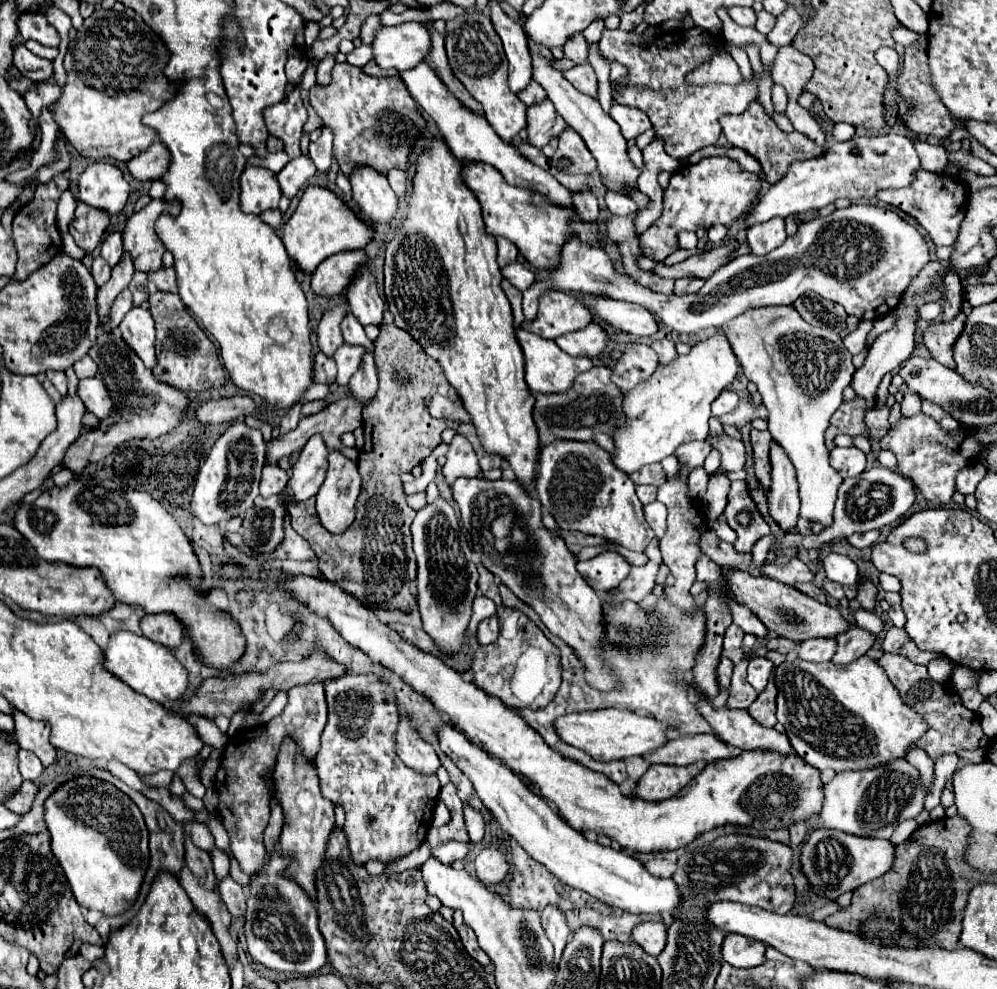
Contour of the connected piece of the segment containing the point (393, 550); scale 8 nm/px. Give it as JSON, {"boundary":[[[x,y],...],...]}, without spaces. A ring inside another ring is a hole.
{"boundary":[[[386,310],[384,313],[383,323],[380,326],[379,337],[375,341],[375,363],[379,369],[379,391],[373,397],[373,401],[363,409],[363,433],[365,433],[365,445],[359,453],[359,471],[363,477],[363,487],[359,493],[359,501],[357,501],[357,517],[353,521],[353,525],[349,525],[349,529],[341,535],[333,535],[329,533],[321,521],[317,521],[317,513],[315,513],[315,497],[307,499],[307,501],[291,501],[287,505],[287,513],[291,517],[291,525],[293,529],[309,541],[309,545],[313,547],[317,559],[319,559],[319,569],[323,573],[325,579],[335,581],[339,587],[343,587],[347,593],[355,595],[365,607],[371,609],[401,609],[401,611],[413,611],[417,607],[415,603],[415,595],[411,591],[411,583],[415,579],[415,557],[413,557],[413,543],[411,543],[411,523],[415,517],[415,511],[407,505],[407,493],[403,491],[403,481],[401,475],[403,473],[411,473],[411,469],[415,465],[419,465],[427,455],[431,455],[431,451],[441,443],[441,431],[447,427],[453,427],[457,433],[465,435],[473,449],[477,451],[479,457],[479,465],[483,471],[489,469],[497,469],[503,465],[503,461],[499,461],[499,457],[489,455],[481,449],[479,439],[475,435],[475,427],[471,423],[461,423],[461,421],[449,421],[449,419],[435,419],[431,417],[431,413],[427,411],[425,399],[433,397],[433,395],[445,395],[451,401],[459,399],[457,391],[449,385],[449,381],[443,377],[441,367],[435,359],[427,357],[425,351],[421,349],[421,345],[403,329],[395,327],[393,315]],[[397,369],[401,373],[409,373],[411,375],[411,385],[407,389],[397,389],[391,383],[391,371]]]}

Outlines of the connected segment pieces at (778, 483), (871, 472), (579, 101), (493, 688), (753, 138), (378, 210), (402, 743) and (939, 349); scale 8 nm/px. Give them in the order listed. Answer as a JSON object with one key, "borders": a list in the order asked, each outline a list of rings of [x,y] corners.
{"borders":[[[[773,441],[771,443],[771,493],[769,497],[769,513],[781,525],[781,529],[789,531],[797,525],[799,517],[799,497],[797,497],[797,481],[795,469],[785,455],[785,451]]],[[[887,467],[865,469],[861,475],[845,479],[841,483],[839,495],[837,495],[837,507],[835,507],[835,523],[829,529],[823,529],[819,535],[786,534],[784,536],[785,550],[792,545],[796,548],[813,549],[815,547],[817,549],[819,545],[823,545],[835,537],[849,537],[853,533],[865,533],[871,529],[881,529],[885,525],[891,525],[897,519],[901,519],[913,503],[915,503],[915,487],[907,477],[903,477],[897,471],[891,471]]],[[[529,41],[529,49],[531,49],[531,55],[533,55],[533,79],[547,91],[547,97],[553,101],[557,113],[567,121],[569,127],[573,127],[585,141],[587,149],[593,153],[593,157],[597,159],[597,171],[601,173],[603,183],[607,189],[613,189],[613,191],[619,191],[623,193],[623,185],[637,185],[637,177],[639,177],[639,171],[629,163],[625,151],[627,151],[627,141],[625,137],[621,135],[619,131],[619,125],[603,113],[601,105],[597,99],[589,97],[589,95],[583,95],[581,91],[577,91],[565,77],[559,69],[555,69],[551,65],[551,51],[545,49],[543,45],[539,43],[533,43]]],[[[521,617],[521,619],[519,619],[519,631],[517,631],[515,639],[505,639],[503,635],[499,635],[499,639],[497,639],[495,643],[485,645],[485,647],[479,647],[479,649],[475,651],[475,657],[473,657],[473,683],[475,683],[479,689],[487,691],[489,695],[499,697],[507,707],[513,707],[513,709],[515,709],[515,707],[525,707],[525,705],[513,695],[513,691],[511,691],[511,681],[513,681],[513,677],[515,677],[517,659],[519,659],[519,655],[521,655],[529,645],[539,647],[539,649],[547,655],[547,669],[549,669],[549,681],[547,681],[547,685],[545,685],[543,691],[533,699],[533,703],[531,703],[529,707],[531,707],[531,709],[541,709],[541,707],[545,707],[545,705],[555,697],[555,693],[557,693],[557,689],[559,689],[559,685],[561,685],[559,649],[557,649],[557,647],[543,635],[543,631],[541,631],[539,627],[535,627],[527,617]]],[[[757,101],[751,103],[745,113],[741,113],[741,115],[725,115],[725,117],[721,117],[719,123],[723,127],[723,135],[727,137],[727,141],[731,145],[745,149],[755,159],[759,159],[759,163],[763,167],[763,173],[765,173],[769,183],[775,183],[775,181],[779,181],[784,177],[793,161],[823,155],[823,149],[819,145],[813,145],[813,141],[809,141],[809,137],[805,137],[803,133],[797,133],[797,131],[785,133],[785,131],[781,131],[777,127],[777,123],[765,115],[763,105],[757,103]]],[[[359,167],[351,175],[351,187],[355,203],[371,223],[379,221],[387,225],[389,221],[395,219],[399,209],[399,199],[393,193],[385,175],[369,167]]],[[[403,717],[397,729],[397,755],[405,765],[423,775],[435,775],[437,769],[441,767],[433,747],[425,743]]],[[[961,309],[961,313],[957,313],[957,317],[953,321],[929,323],[927,329],[923,331],[923,345],[929,349],[931,357],[950,369],[956,367],[951,347],[953,347],[953,343],[957,341],[957,337],[963,331],[965,317],[967,315]]]]}

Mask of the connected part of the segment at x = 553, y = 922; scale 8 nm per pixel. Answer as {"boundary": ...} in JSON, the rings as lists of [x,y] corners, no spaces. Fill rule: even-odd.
{"boundary":[[[549,905],[547,909],[543,909],[543,913],[541,913],[541,925],[543,925],[543,929],[545,929],[545,935],[549,937],[549,941],[551,941],[553,947],[555,947],[553,969],[557,971],[557,965],[559,965],[559,961],[561,961],[561,953],[563,953],[563,949],[565,949],[565,945],[567,945],[567,939],[569,939],[571,931],[569,931],[569,927],[567,927],[567,923],[565,923],[563,913],[561,913],[557,907],[553,907],[553,905]]]}

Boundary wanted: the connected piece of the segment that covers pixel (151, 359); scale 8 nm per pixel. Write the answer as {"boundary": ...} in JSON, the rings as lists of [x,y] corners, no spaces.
{"boundary":[[[145,305],[133,307],[119,325],[127,345],[143,359],[145,367],[153,369],[157,365],[155,353],[155,325],[149,309]]]}

